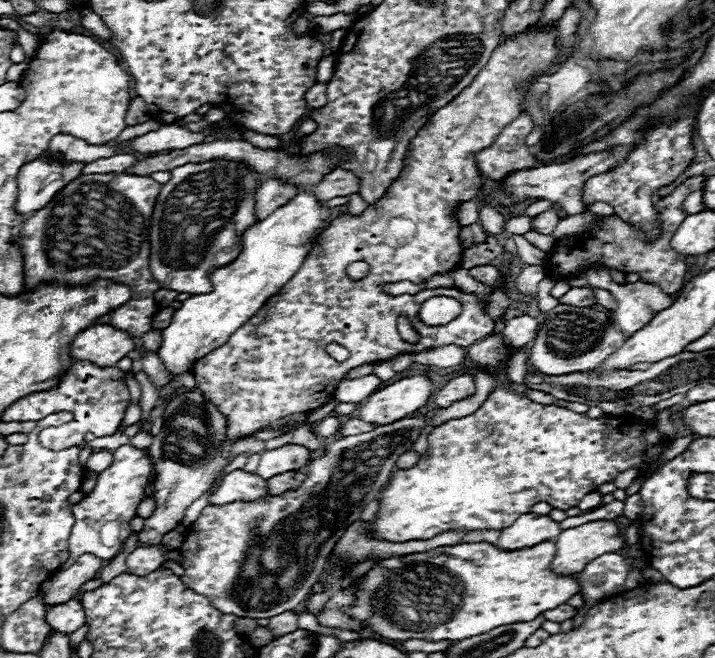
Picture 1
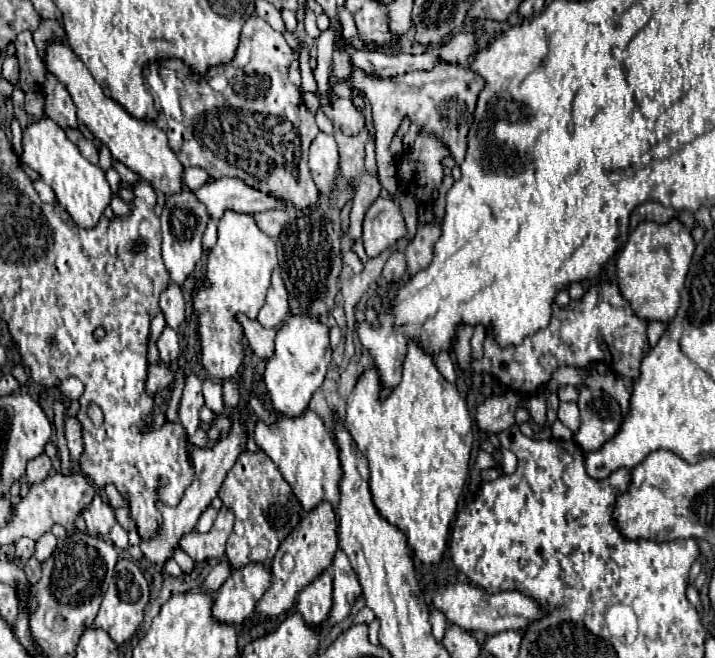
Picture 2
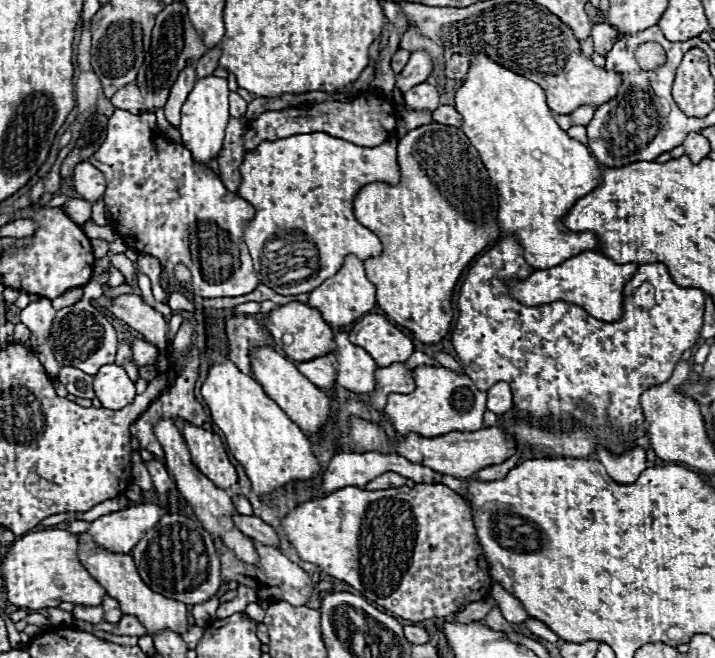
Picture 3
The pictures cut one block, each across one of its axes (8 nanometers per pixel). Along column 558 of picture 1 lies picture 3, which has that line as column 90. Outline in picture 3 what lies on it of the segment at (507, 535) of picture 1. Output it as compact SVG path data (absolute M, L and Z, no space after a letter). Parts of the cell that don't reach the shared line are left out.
M134 504L126 510L110 512L94 520L88 534L92 534L92 538L108 550L128 554L136 542L140 542L140 538L170 512L172 508L162 508L158 504Z

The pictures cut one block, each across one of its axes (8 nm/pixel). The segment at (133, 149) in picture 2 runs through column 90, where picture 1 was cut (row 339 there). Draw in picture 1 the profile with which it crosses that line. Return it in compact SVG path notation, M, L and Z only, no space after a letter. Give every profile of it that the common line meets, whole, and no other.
M110 324L90 326L72 342L72 356L76 360L88 360L98 366L114 366L132 350L136 350L132 336Z

